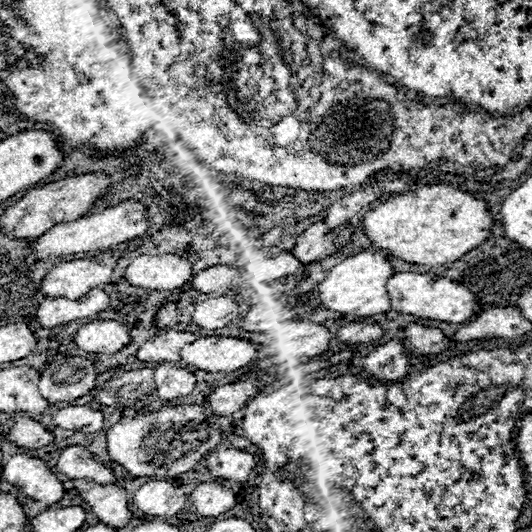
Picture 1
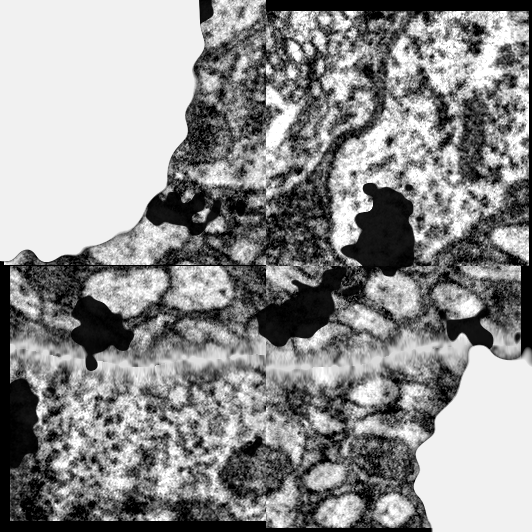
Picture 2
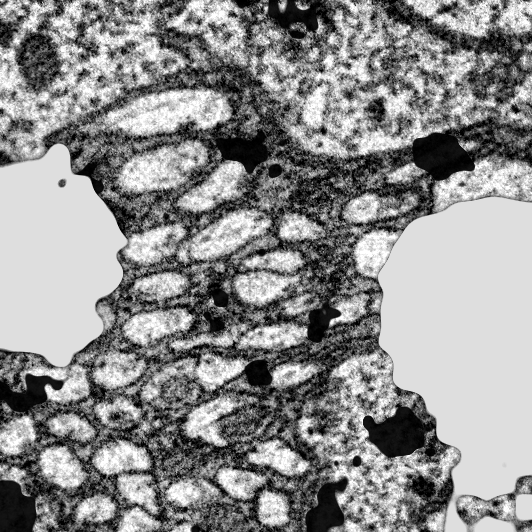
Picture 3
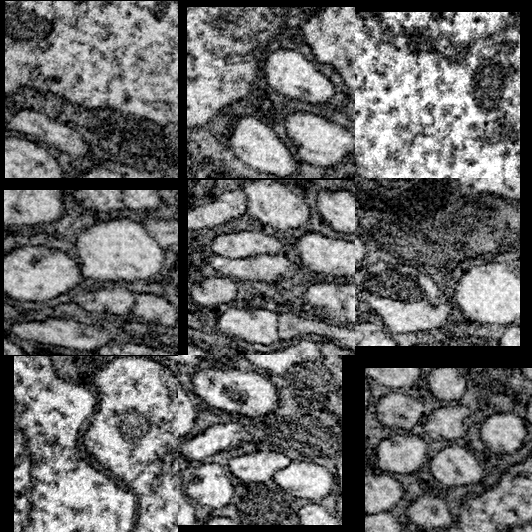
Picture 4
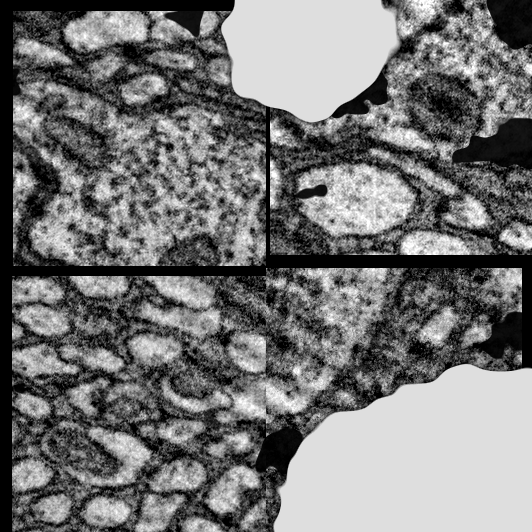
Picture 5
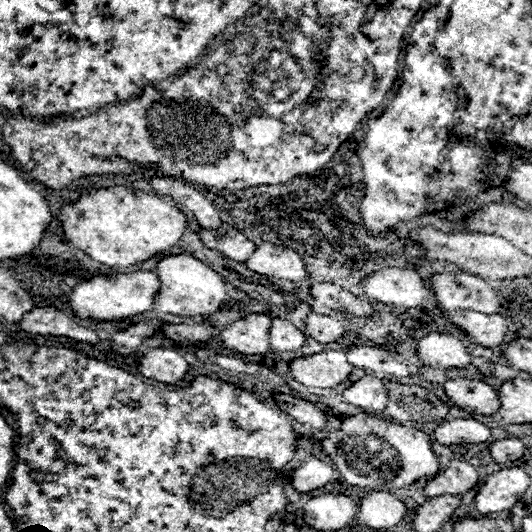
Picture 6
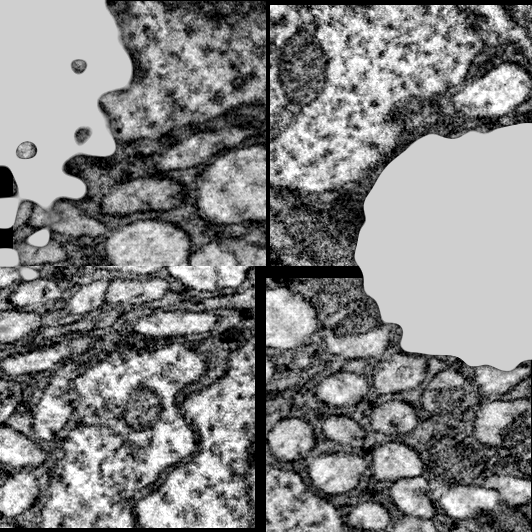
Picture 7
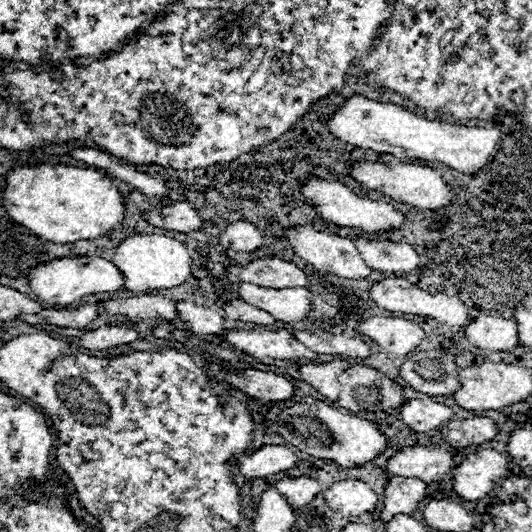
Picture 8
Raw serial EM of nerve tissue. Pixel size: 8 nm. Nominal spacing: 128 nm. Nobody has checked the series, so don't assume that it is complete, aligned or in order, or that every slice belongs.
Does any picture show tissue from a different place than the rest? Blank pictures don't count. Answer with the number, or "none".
none

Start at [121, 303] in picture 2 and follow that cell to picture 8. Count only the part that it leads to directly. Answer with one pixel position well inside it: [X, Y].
[65, 282]

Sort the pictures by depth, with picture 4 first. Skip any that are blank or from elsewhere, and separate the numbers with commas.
4, 7, 3, 8, 5, 1, 6, 2

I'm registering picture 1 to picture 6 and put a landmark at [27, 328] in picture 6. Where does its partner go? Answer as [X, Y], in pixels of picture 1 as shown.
[507, 335]

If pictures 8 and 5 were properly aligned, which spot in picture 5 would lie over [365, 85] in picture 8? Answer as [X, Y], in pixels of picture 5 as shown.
[354, 352]

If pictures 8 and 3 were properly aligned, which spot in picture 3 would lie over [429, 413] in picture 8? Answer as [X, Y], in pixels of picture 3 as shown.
[102, 413]

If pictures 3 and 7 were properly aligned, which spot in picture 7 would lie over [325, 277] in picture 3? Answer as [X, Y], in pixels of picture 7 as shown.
[47, 272]

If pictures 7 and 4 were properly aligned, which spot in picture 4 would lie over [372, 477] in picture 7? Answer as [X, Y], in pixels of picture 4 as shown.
[433, 478]

